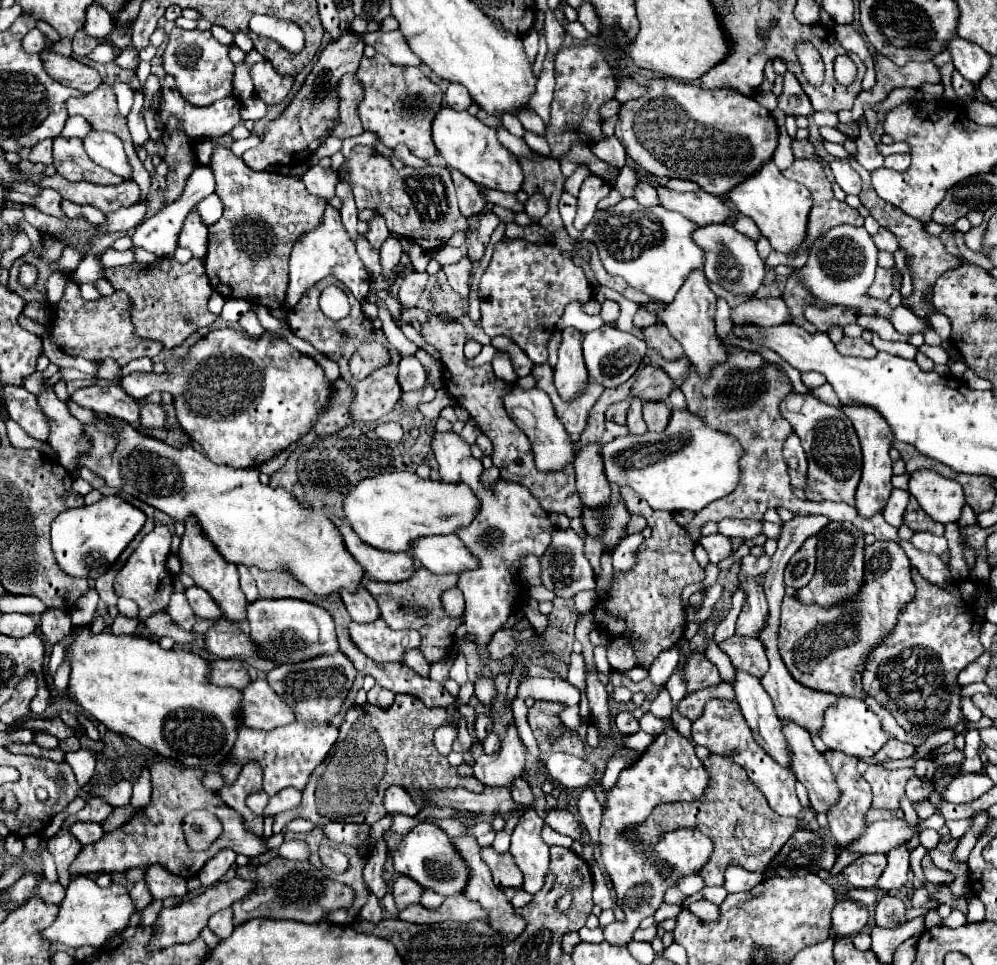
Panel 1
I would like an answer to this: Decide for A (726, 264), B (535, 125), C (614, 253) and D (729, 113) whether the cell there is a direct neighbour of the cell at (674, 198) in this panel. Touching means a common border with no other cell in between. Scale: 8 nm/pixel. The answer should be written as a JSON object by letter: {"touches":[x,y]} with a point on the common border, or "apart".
{"A":{"touches":[713,223]},"B":"apart","C":{"touches":[680,214]},"D":{"touches":[709,192]}}

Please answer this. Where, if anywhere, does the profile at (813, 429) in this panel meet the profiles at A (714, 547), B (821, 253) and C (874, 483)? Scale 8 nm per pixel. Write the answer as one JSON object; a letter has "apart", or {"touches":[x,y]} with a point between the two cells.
{"A":"apart","B":"apart","C":{"touches":[860,450]}}

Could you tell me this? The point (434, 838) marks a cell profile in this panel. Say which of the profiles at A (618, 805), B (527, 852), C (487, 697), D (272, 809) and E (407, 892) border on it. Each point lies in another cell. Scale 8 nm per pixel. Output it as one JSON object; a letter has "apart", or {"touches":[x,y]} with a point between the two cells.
{"A":"apart","B":"apart","C":"apart","D":"apart","E":{"touches":[412,880]}}

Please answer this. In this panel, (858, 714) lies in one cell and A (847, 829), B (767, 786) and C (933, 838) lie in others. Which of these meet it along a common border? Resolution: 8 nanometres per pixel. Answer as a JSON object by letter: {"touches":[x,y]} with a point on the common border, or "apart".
{"A":{"touches":[843,752]},"B":"apart","C":"apart"}

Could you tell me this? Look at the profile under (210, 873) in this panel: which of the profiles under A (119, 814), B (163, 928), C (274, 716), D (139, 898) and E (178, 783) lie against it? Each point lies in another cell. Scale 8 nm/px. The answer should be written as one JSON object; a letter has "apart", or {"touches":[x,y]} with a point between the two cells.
{"A":"apart","B":{"touches":[214,884]},"C":"apart","D":"apart","E":{"touches":[214,855]}}

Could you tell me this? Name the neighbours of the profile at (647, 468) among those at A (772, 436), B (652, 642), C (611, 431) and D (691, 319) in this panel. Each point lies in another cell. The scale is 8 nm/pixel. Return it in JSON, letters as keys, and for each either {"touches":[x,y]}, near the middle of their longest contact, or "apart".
{"A":{"touches":[739,460]},"B":{"touches":[646,500]},"C":{"touches":[614,438]},"D":"apart"}

